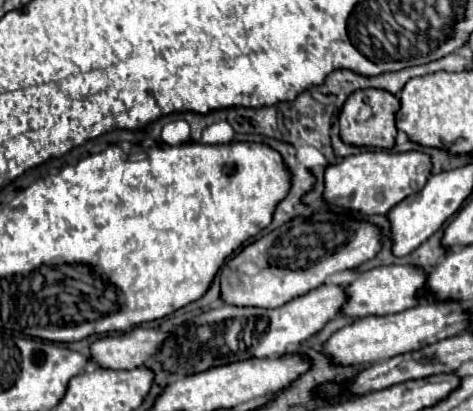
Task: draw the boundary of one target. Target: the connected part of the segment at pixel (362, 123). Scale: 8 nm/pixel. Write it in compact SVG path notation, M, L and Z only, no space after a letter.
M376 88L356 90L342 106L338 118L340 138L352 146L370 146L370 148L384 148L384 150L394 148L396 134L398 134L394 124L398 108L400 108L400 100L386 90L376 90Z

